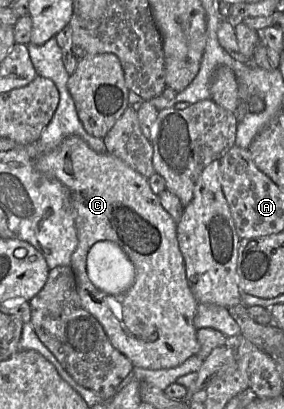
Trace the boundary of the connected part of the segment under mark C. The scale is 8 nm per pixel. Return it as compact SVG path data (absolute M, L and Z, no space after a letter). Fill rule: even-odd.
M68 136L54 149L36 159L38 171L63 183L70 191L71 207L77 232L77 246L71 255L70 267L82 306L102 325L114 348L134 366L165 369L177 366L199 351L193 321L198 302L193 296L182 253L177 240L177 225L151 190L148 179L121 159L108 153L99 154L78 136ZM98 241L111 241L127 255L135 268L135 277L124 292L111 295L98 290L87 275L87 254Z

